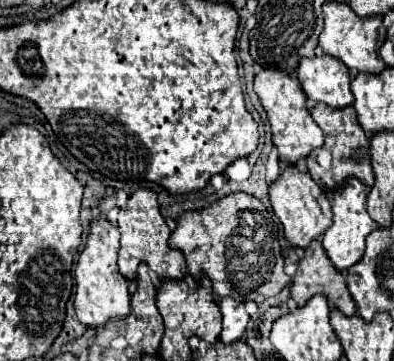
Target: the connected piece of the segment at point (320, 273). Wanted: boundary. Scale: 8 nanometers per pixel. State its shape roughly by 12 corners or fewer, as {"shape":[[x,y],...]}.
{"shape":[[321,241],[305,249],[291,283],[301,307],[317,293],[345,315],[355,313],[345,275]]}

